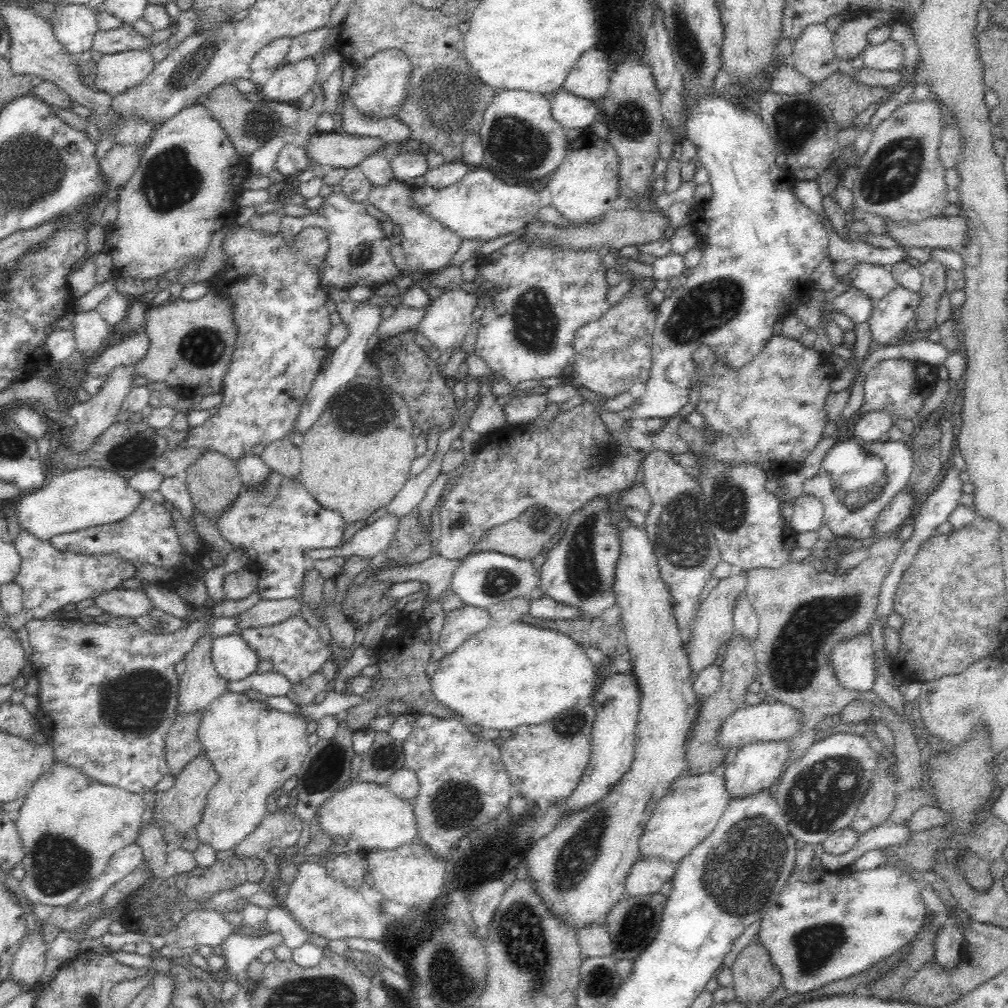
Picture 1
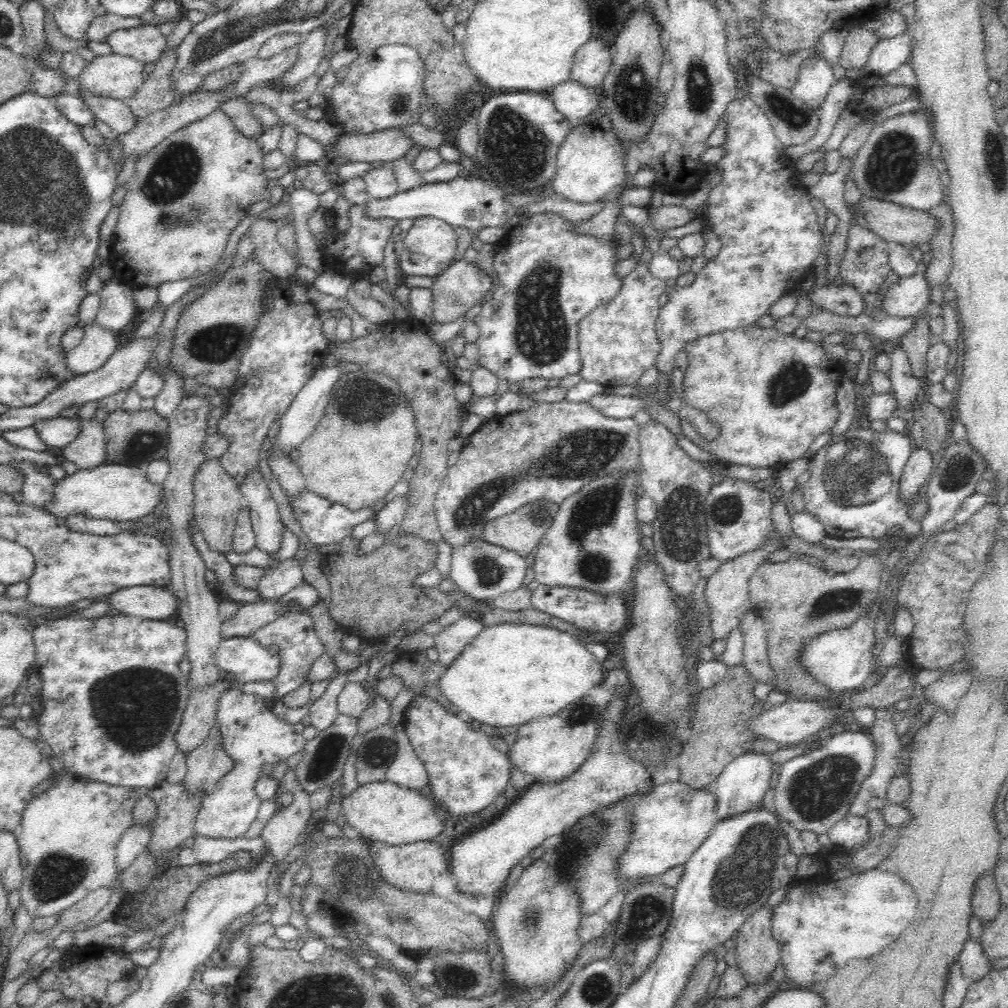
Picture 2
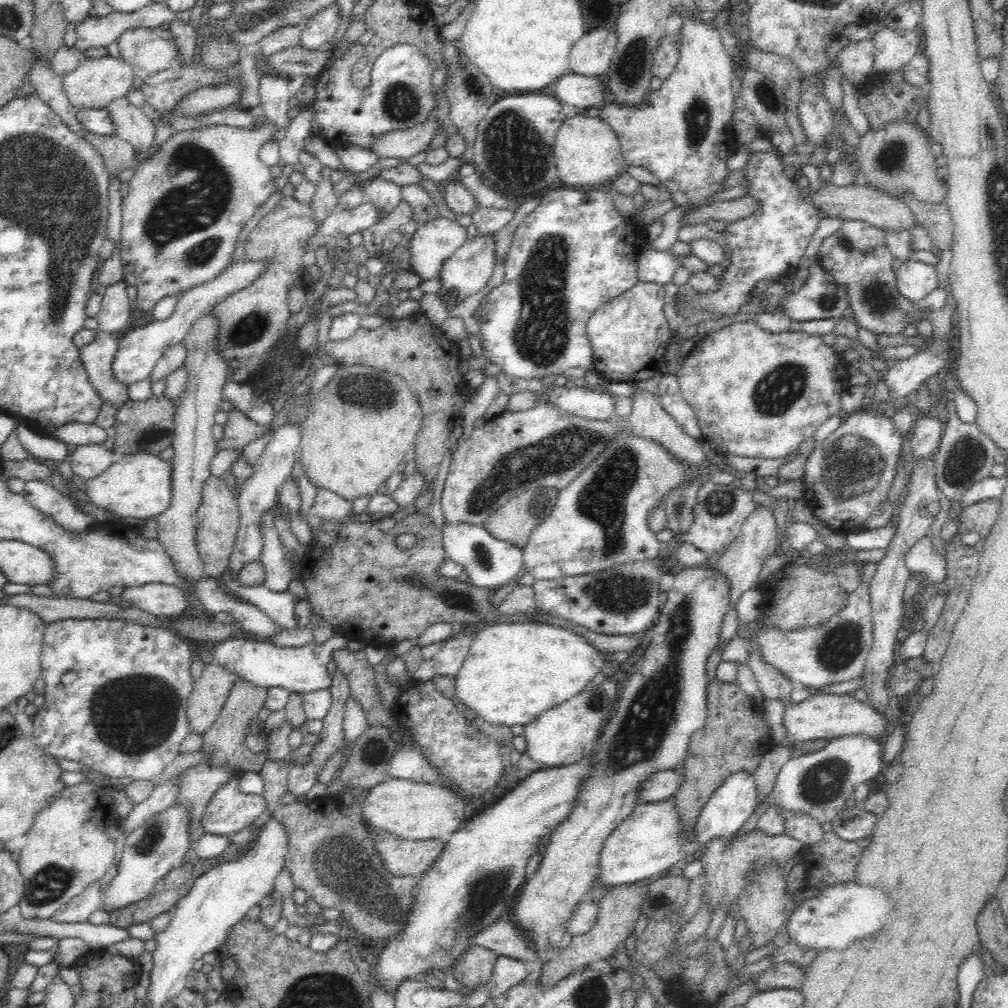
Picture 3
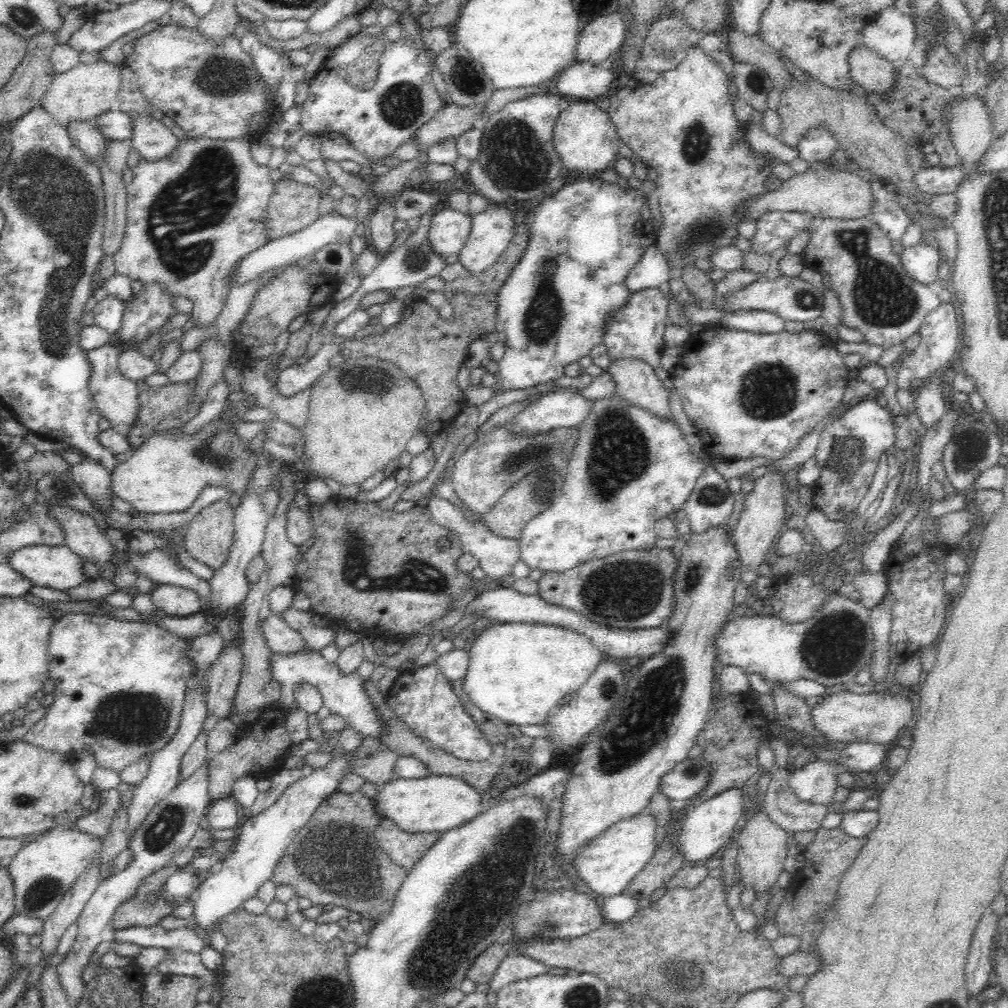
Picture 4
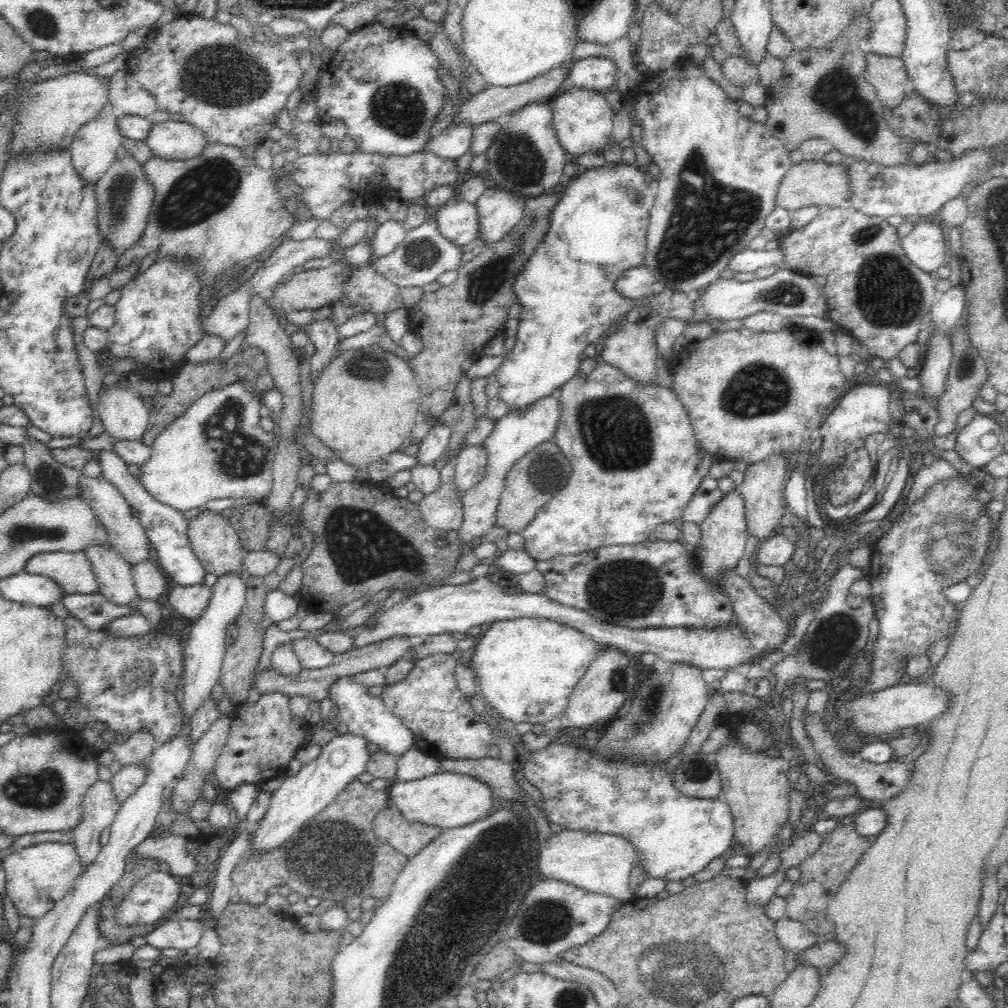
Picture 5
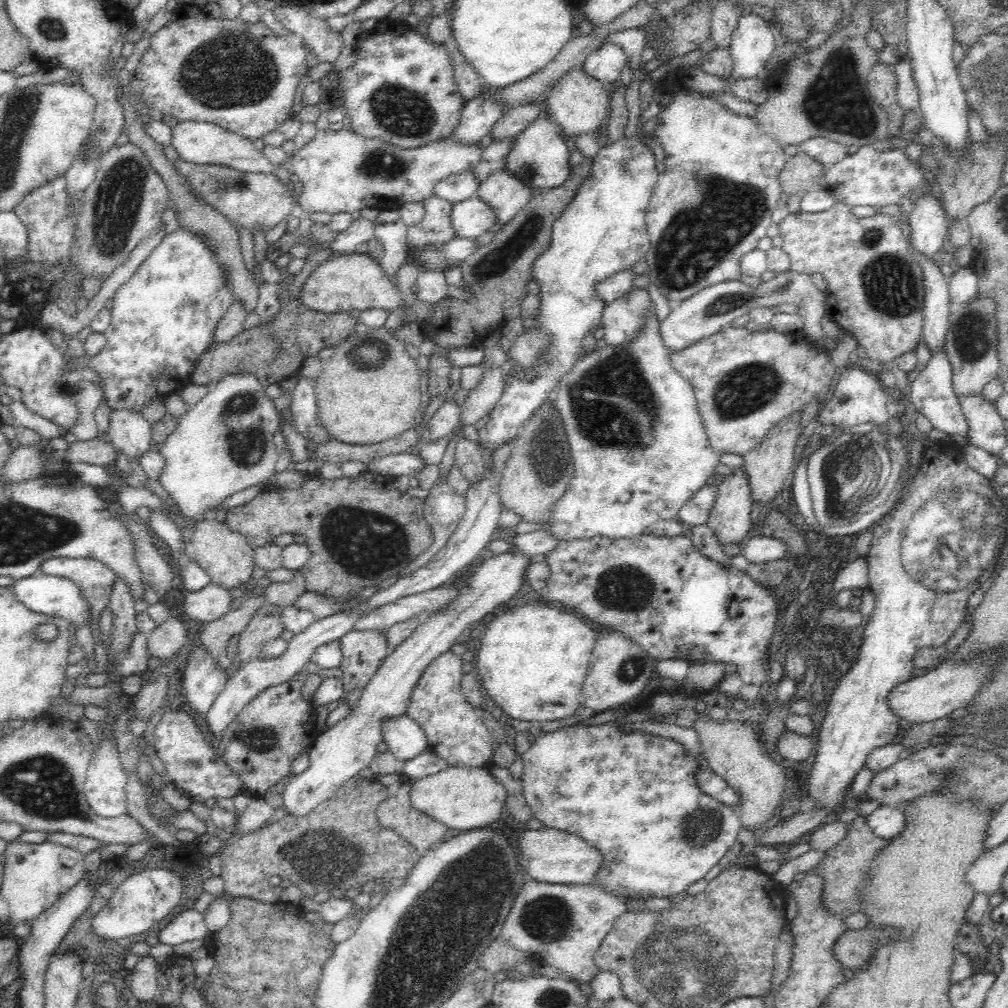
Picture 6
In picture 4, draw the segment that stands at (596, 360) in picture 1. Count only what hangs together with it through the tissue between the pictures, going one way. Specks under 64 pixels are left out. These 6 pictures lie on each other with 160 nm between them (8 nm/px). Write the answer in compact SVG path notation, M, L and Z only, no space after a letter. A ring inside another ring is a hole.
M644 288L638 292L631 292L624 306L608 314L604 318L604 336L602 344L610 359L610 364L622 359L638 359L646 361L653 368L659 368L661 356L665 350L664 333L668 326L668 299L666 294L656 288Z

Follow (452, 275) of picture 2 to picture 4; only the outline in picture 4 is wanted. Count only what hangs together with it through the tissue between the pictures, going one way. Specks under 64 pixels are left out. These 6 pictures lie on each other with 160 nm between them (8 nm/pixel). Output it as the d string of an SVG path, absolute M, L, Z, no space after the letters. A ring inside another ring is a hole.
M491 202L490 208L472 216L468 240L457 255L457 261L462 264L467 275L474 275L475 277L483 273L497 261L497 258L500 258L515 235L513 227L515 213L517 212L512 208L512 205L493 204Z

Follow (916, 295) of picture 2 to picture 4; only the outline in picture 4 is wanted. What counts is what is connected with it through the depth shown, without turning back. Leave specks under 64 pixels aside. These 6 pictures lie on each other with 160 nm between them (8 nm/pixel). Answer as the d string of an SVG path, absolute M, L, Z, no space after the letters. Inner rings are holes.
M919 242L905 248L899 259L908 277L924 285L936 286L939 280L938 264L942 261L942 253L937 246Z

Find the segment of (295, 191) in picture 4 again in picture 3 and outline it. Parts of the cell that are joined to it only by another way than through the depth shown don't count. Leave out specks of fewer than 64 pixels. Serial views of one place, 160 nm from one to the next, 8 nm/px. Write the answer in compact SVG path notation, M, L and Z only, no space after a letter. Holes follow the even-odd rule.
M288 196L282 198L248 233L243 260L264 261L264 272L258 274L258 278L254 278L250 286L226 296L207 312L218 319L216 350L218 355L228 362L226 380L242 383L276 350L278 340L284 334L286 324L293 313L288 307L286 296L300 266L303 265L307 242L316 229L311 204L301 204L293 196Z

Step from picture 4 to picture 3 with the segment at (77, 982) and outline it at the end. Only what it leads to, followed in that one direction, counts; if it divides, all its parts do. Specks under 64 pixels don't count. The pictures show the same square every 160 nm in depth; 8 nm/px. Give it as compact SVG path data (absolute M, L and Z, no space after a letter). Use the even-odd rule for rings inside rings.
M178 803L149 818L141 827L133 830L125 839L118 872L110 888L103 894L103 906L109 913L125 908L147 898L154 886L169 874L170 870L185 863L184 854L192 842L189 835L188 807Z

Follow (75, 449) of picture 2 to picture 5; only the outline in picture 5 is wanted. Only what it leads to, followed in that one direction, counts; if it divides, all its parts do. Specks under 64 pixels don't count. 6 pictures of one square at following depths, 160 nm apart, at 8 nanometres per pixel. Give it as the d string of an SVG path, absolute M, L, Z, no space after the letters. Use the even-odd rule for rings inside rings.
M82 472L79 477L79 487L81 496L90 505L92 512L105 528L110 546L116 549L124 560L136 564L136 562L146 560L149 555L153 557L152 547L146 537L144 527L140 524L138 517L132 516L131 506L113 483L110 483L102 476L91 478Z

